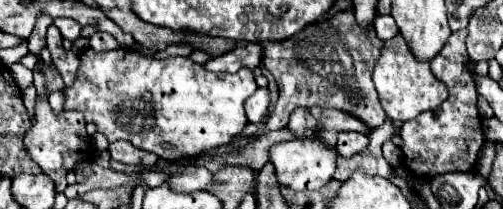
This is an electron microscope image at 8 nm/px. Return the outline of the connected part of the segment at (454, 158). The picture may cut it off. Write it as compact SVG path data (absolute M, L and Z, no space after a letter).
M467 30L453 32L443 48L439 58L433 58L431 72L433 76L447 86L447 100L443 106L423 112L417 118L405 122L399 130L401 144L399 150L403 154L403 164L417 176L437 176L443 172L471 172L475 170L479 150L485 142L483 136L483 120L479 118L477 110L477 90L471 72L465 68L469 62L469 54L465 48Z

